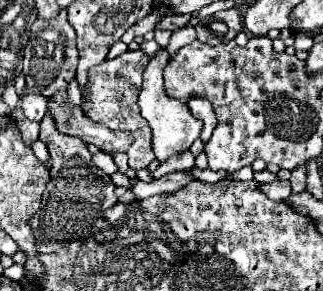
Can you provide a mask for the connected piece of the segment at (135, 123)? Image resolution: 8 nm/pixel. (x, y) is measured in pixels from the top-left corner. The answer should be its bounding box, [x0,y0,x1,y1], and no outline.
[83,49,155,171]

